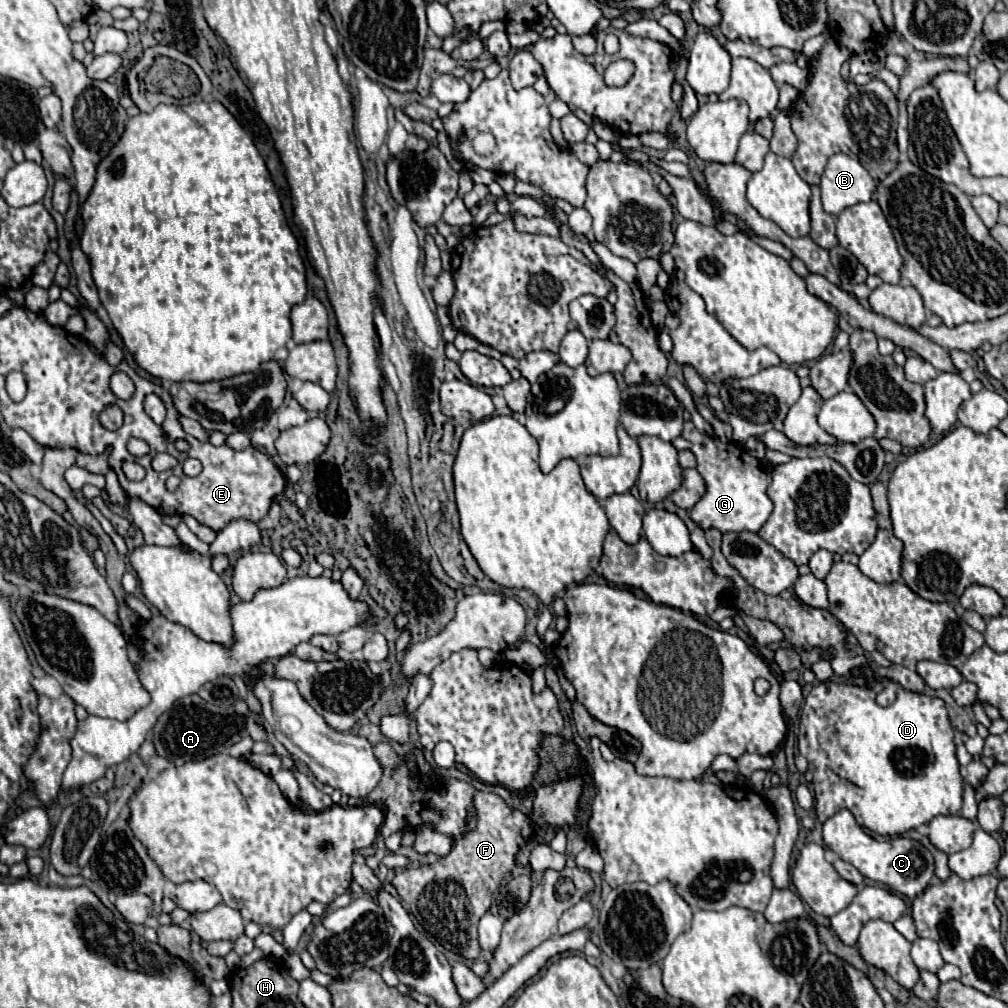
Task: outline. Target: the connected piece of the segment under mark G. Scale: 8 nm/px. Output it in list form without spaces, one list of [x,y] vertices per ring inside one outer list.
[[[692,421],[684,423],[682,437],[692,443],[690,451],[696,455],[696,471],[702,475],[706,483],[706,491],[700,497],[700,501],[690,509],[690,519],[700,525],[704,531],[718,529],[720,533],[740,533],[740,531],[752,531],[756,533],[770,517],[772,513],[772,501],[766,495],[766,487],[770,485],[772,477],[762,469],[762,463],[756,459],[742,459],[742,453],[728,455],[720,453],[716,447],[716,441],[710,435],[700,433]]]

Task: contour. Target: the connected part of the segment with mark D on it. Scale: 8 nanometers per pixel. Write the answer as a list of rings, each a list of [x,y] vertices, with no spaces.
[[[824,681],[814,685],[804,701],[804,709],[800,711],[798,749],[800,755],[808,759],[808,769],[814,775],[814,813],[818,823],[824,823],[840,809],[850,809],[860,826],[878,835],[900,835],[930,823],[938,815],[956,815],[962,807],[962,775],[952,741],[954,729],[948,721],[944,701],[896,685],[896,701],[888,707],[880,707],[876,695],[882,689],[882,683],[874,683],[874,687],[866,689]]]

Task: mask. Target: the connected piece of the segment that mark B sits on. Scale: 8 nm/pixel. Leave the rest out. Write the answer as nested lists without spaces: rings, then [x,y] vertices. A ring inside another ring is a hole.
[[[838,153],[828,161],[820,181],[824,211],[830,215],[840,215],[840,211],[850,205],[868,203],[874,189],[876,183],[860,161]]]

